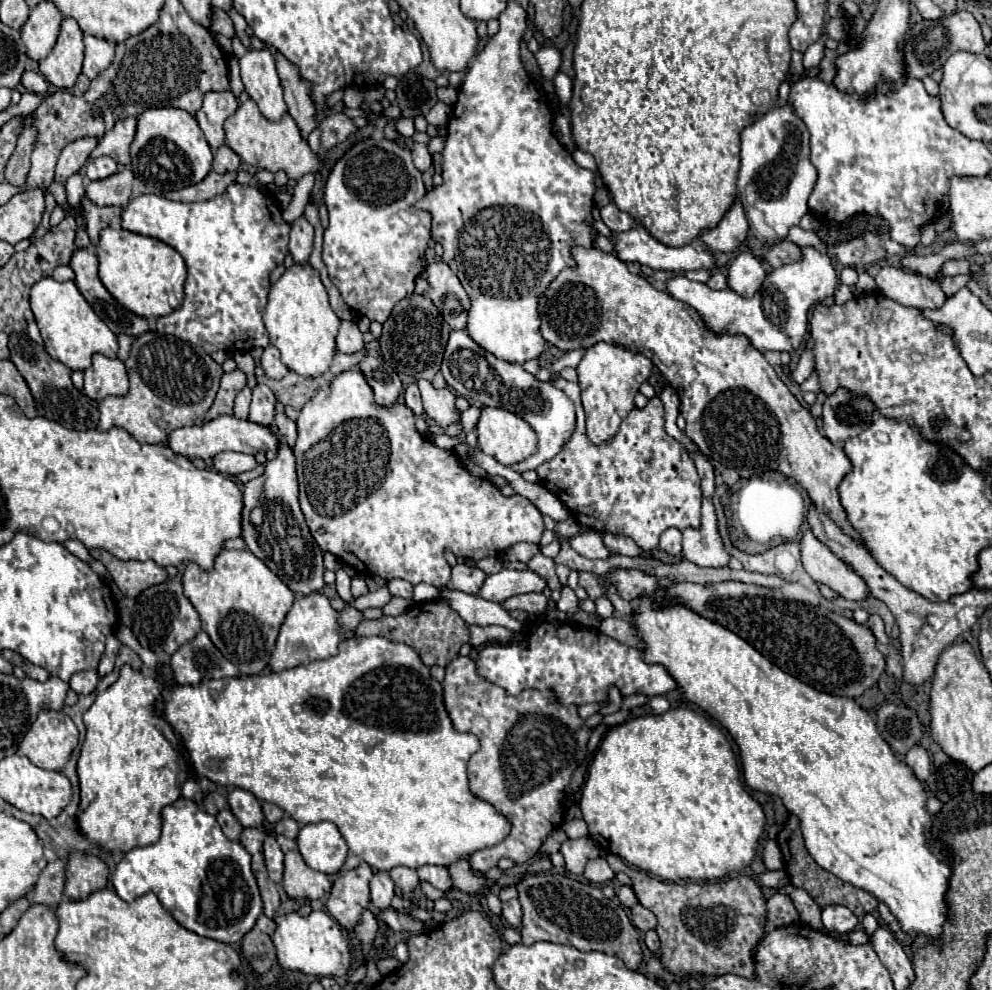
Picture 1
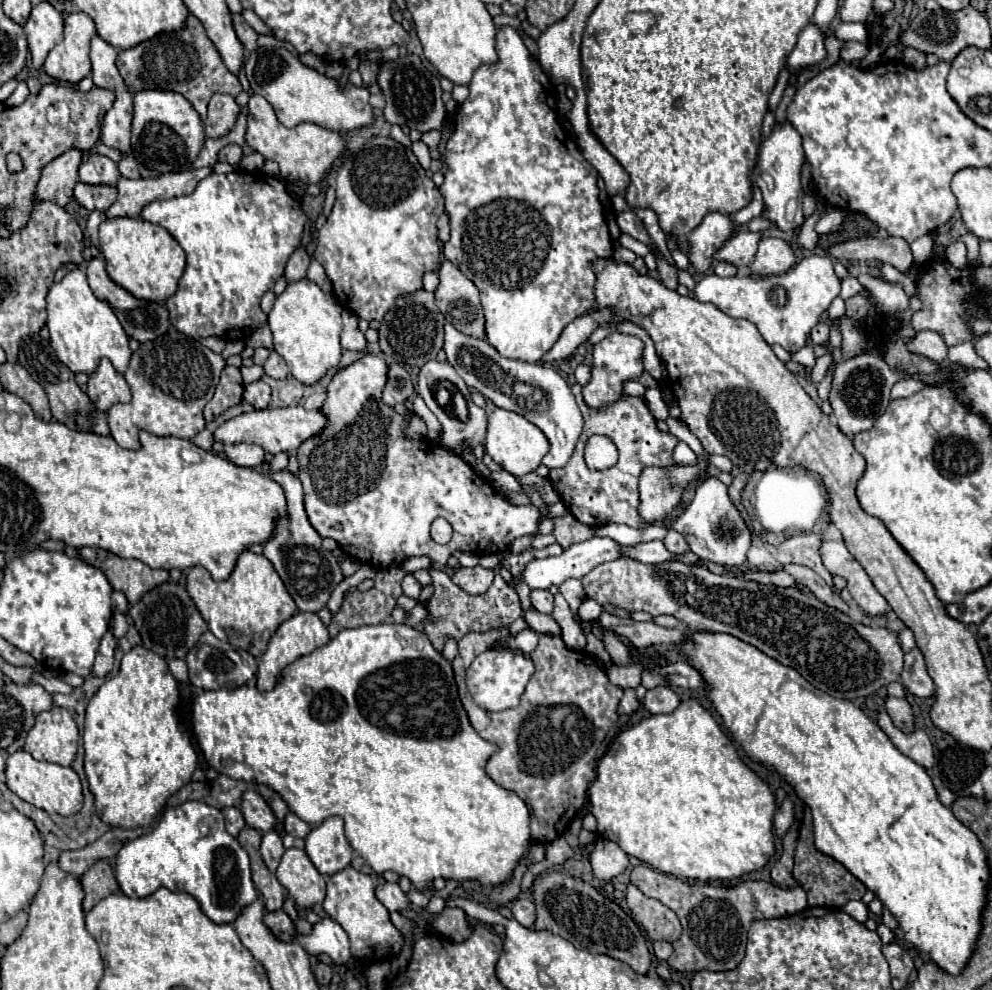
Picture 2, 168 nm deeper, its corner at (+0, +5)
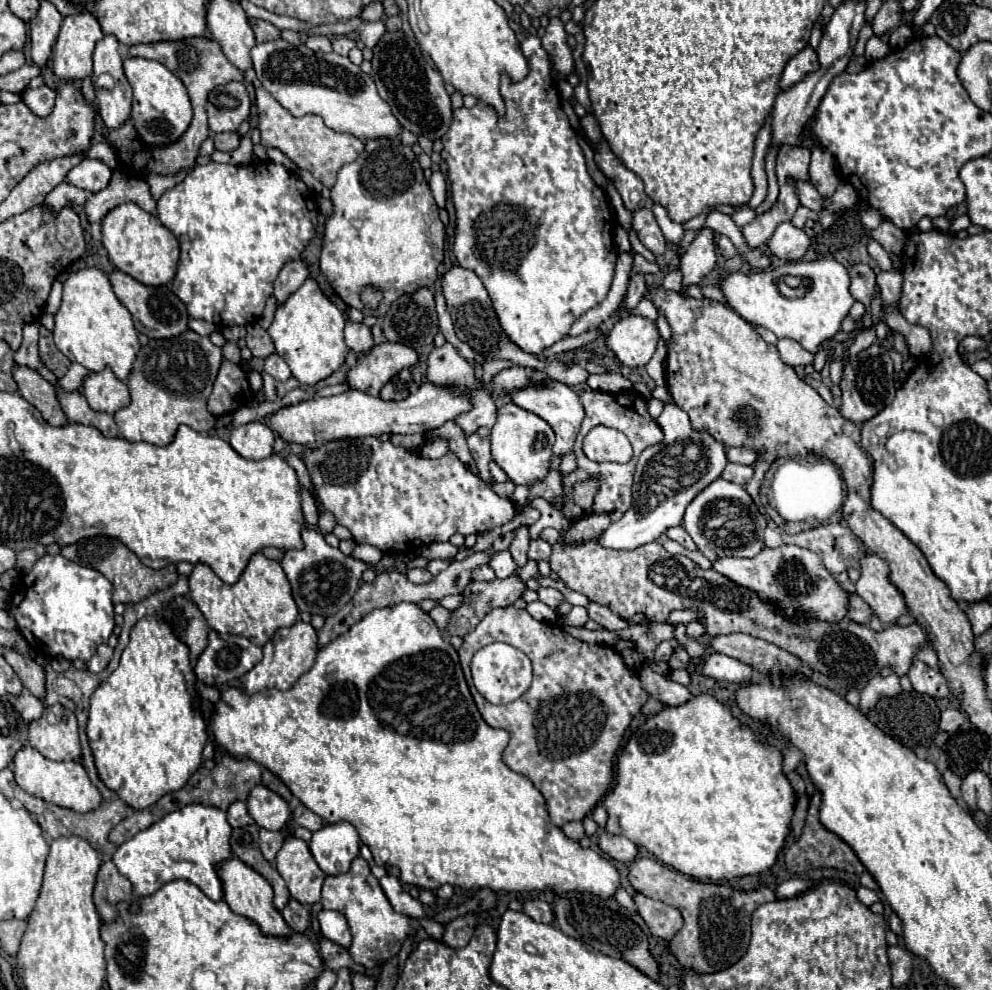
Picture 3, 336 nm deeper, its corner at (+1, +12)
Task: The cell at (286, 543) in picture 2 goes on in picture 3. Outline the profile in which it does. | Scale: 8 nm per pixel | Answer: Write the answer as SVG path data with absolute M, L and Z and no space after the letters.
M307 523L301 529L301 539L303 547L301 549L285 549L281 567L291 583L293 589L293 599L299 607L301 613L311 613L311 615L333 615L337 613L357 591L361 583L361 573L369 567L363 561L351 559L349 555L343 555L339 549L333 549L331 545L325 543L323 535L315 529L311 529Z

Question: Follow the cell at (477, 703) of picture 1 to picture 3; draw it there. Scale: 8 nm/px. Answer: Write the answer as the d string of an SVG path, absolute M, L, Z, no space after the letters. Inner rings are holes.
M503 607L493 609L483 617L483 621L463 637L463 645L457 651L459 661L473 696L477 709L485 723L495 729L505 729L511 735L509 745L503 751L503 761L509 769L527 775L533 785L539 787L547 803L547 813L555 827L563 827L567 821L581 821L603 795L607 793L613 779L613 759L629 727L631 719L641 711L641 705L647 701L647 693L641 689L639 675L631 673L621 655L613 647L589 645L577 641L563 629L557 629L553 623L543 623L533 619L525 609ZM503 641L521 649L533 663L533 683L525 695L507 705L491 705L475 689L470 663L475 651L481 647Z

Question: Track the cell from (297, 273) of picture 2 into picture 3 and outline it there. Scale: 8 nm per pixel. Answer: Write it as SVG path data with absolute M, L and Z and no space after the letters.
M295 259L283 265L277 281L275 281L275 297L277 303L283 303L293 291L297 291L297 287L301 287L301 283L309 277L309 269L305 265L303 259Z

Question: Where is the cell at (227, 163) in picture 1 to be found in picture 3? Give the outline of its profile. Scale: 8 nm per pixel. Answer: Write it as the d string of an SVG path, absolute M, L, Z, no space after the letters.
M229 131L229 133L217 133L213 135L213 141L215 141L215 149L219 151L233 151L239 147L239 133L235 131Z

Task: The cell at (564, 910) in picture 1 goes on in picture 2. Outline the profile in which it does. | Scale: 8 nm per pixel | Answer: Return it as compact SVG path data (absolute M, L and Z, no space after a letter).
M552 872L534 884L534 904L538 912L536 930L558 934L574 942L576 948L584 948L592 954L606 954L622 960L638 974L646 974L650 970L650 950L636 922L614 900L602 896L590 884Z

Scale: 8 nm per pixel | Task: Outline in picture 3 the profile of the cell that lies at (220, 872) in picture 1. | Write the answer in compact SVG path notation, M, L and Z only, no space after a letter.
M191 803L167 813L161 821L119 845L113 855L113 863L119 873L131 881L137 897L153 895L161 885L183 879L197 885L211 901L221 901L223 883L219 879L219 863L233 857L229 839L231 827L225 819L225 811L211 805Z

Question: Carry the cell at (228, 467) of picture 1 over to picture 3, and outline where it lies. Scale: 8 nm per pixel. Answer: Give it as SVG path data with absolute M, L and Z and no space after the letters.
M247 423L231 431L231 447L245 459L265 459L273 453L275 435L263 423Z

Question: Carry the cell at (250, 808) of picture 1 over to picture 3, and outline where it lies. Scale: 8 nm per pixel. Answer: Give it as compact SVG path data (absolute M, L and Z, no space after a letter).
M263 785L253 787L253 791L247 797L247 809L255 823L269 831L281 831L291 819L287 803Z

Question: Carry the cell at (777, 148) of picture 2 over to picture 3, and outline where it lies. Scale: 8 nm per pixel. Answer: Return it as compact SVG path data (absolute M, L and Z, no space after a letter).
M789 179L789 183L795 187L799 203L803 207L809 207L811 211L821 211L823 209L823 199L821 199L821 195L817 193L817 189L813 185L809 185L805 181L797 181L797 179Z

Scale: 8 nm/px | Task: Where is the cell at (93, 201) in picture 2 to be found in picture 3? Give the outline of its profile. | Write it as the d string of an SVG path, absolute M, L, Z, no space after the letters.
M71 183L57 185L45 199L45 207L73 207L73 205L85 205L93 197L91 191L79 189Z

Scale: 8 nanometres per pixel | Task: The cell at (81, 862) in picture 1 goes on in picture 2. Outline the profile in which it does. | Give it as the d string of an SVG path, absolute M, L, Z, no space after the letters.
M106 860L96 862L86 874L82 874L80 880L82 880L84 892L86 892L84 912L90 912L102 898L120 890L116 876L114 876L114 872Z

